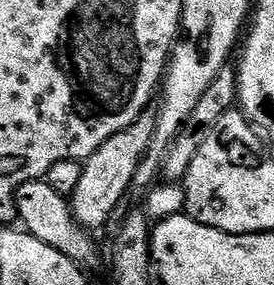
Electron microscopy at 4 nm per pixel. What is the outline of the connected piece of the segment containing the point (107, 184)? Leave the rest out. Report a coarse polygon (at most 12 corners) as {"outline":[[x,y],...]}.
{"outline":[[157,114],[111,135],[81,166],[73,217],[109,221],[151,147]]}

